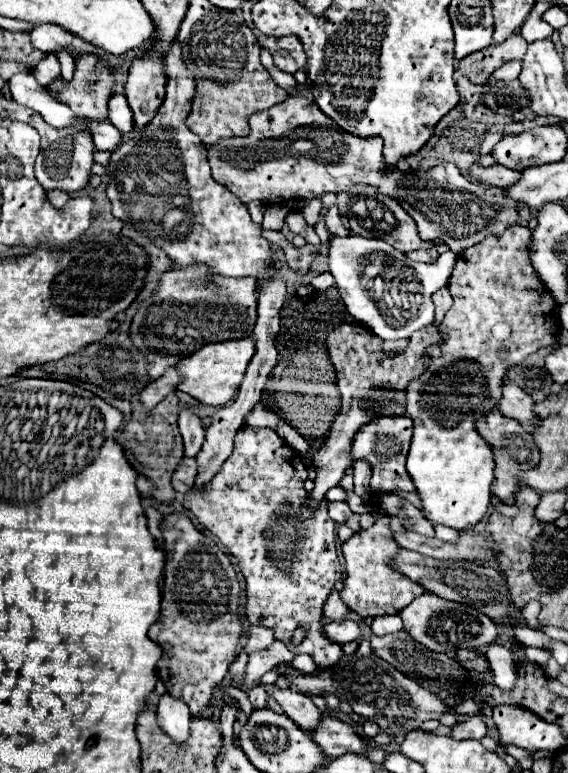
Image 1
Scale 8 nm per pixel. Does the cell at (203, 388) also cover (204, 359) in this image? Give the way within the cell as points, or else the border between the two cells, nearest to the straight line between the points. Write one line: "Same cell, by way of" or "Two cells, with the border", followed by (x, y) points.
Same cell, by way of (207, 374)

